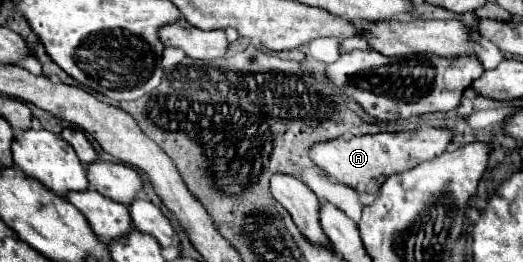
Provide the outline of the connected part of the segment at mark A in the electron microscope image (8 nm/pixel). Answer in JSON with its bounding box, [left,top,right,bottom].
[310,127,452,193]

